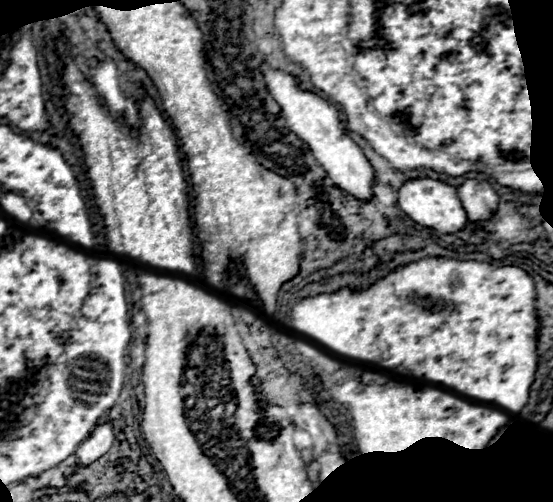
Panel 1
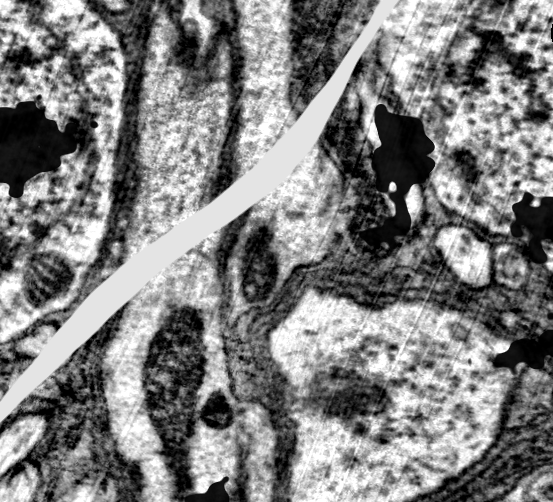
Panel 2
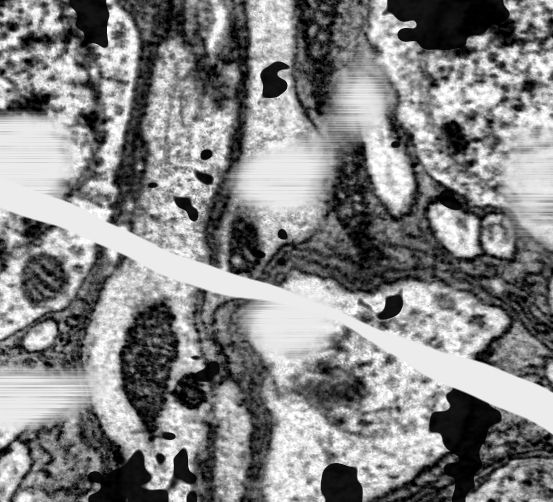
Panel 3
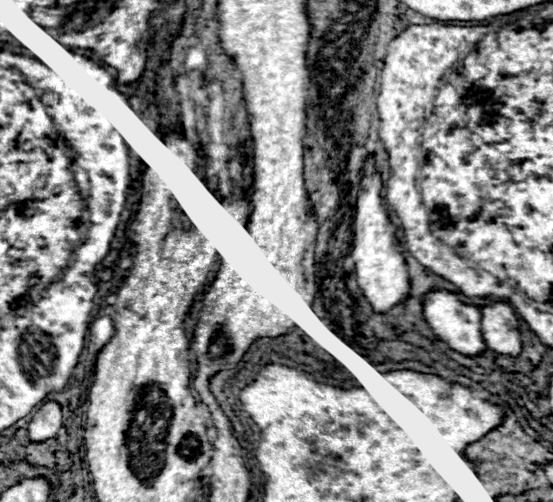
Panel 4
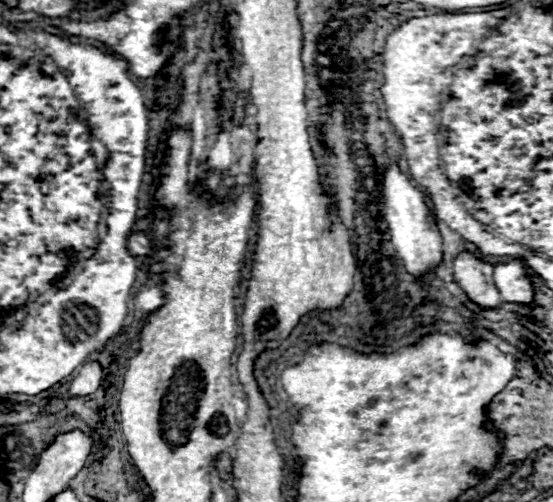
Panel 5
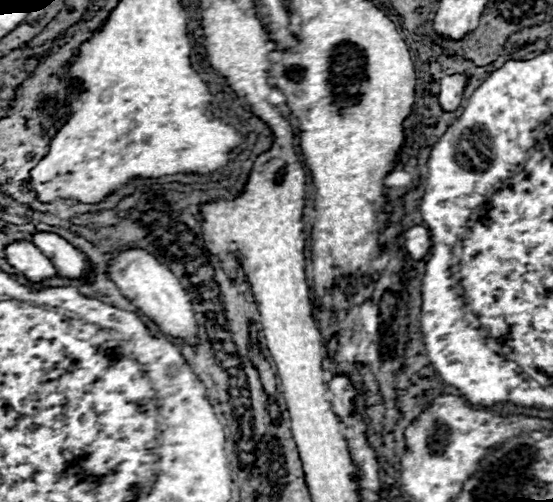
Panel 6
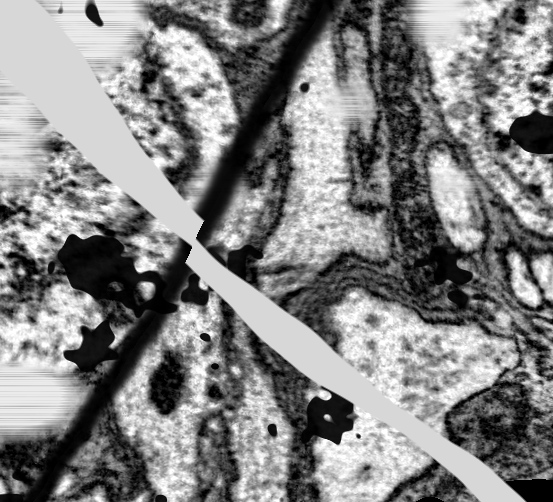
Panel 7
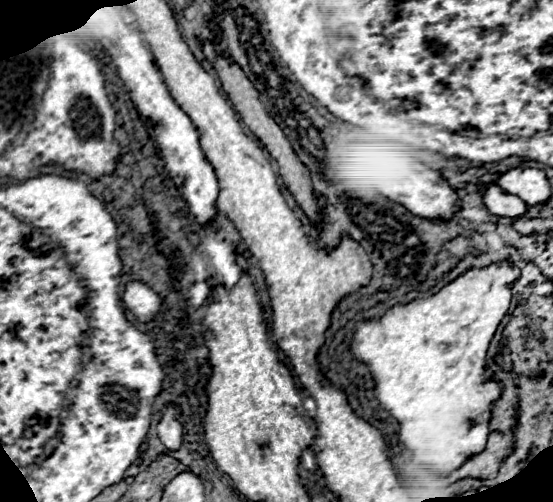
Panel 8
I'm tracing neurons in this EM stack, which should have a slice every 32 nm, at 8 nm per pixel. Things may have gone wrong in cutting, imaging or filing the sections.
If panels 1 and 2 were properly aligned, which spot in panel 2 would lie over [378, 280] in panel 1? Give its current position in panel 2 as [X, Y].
[385, 296]

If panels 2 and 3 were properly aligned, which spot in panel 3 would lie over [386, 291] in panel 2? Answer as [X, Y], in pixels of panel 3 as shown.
[372, 267]

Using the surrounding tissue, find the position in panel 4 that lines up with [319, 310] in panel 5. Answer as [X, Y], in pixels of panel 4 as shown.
[270, 341]

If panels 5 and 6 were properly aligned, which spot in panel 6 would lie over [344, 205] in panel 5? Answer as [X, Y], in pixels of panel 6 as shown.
[234, 303]

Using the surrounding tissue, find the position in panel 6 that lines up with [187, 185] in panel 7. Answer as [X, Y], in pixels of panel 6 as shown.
[458, 256]

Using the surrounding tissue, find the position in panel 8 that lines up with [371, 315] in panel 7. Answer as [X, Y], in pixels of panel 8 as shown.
[380, 330]

